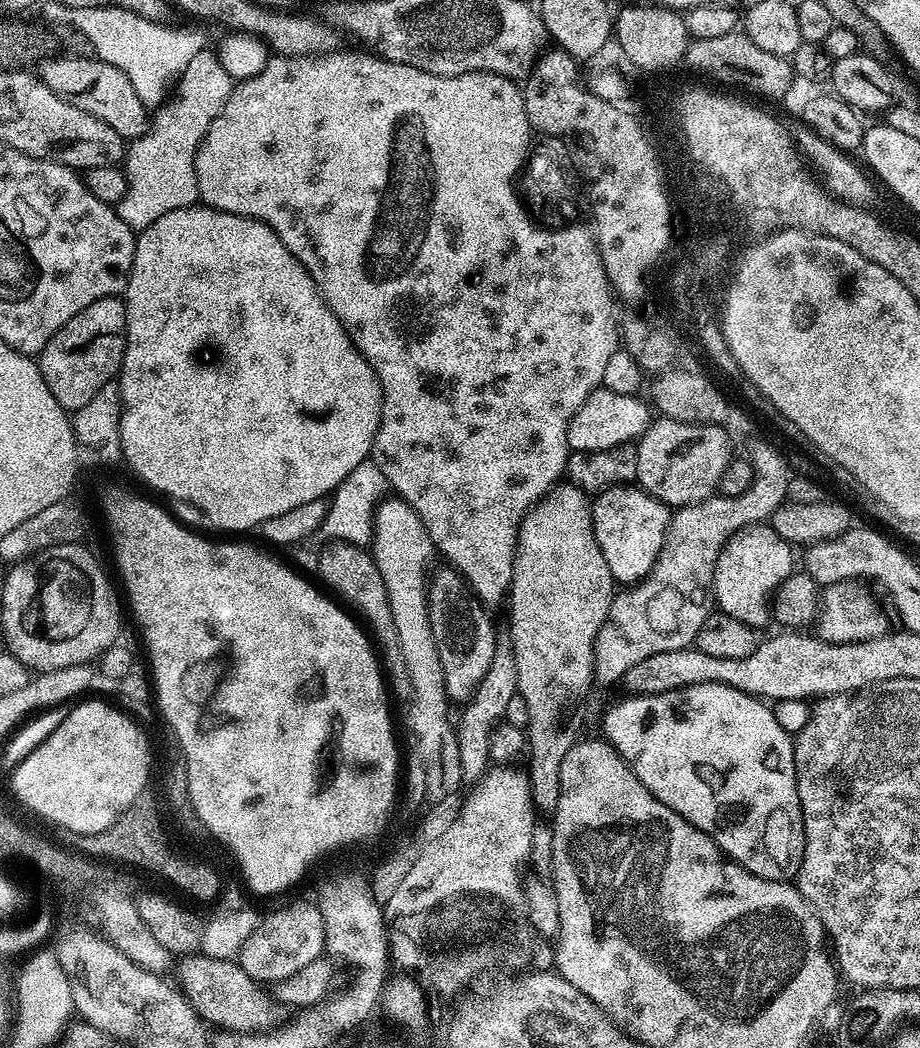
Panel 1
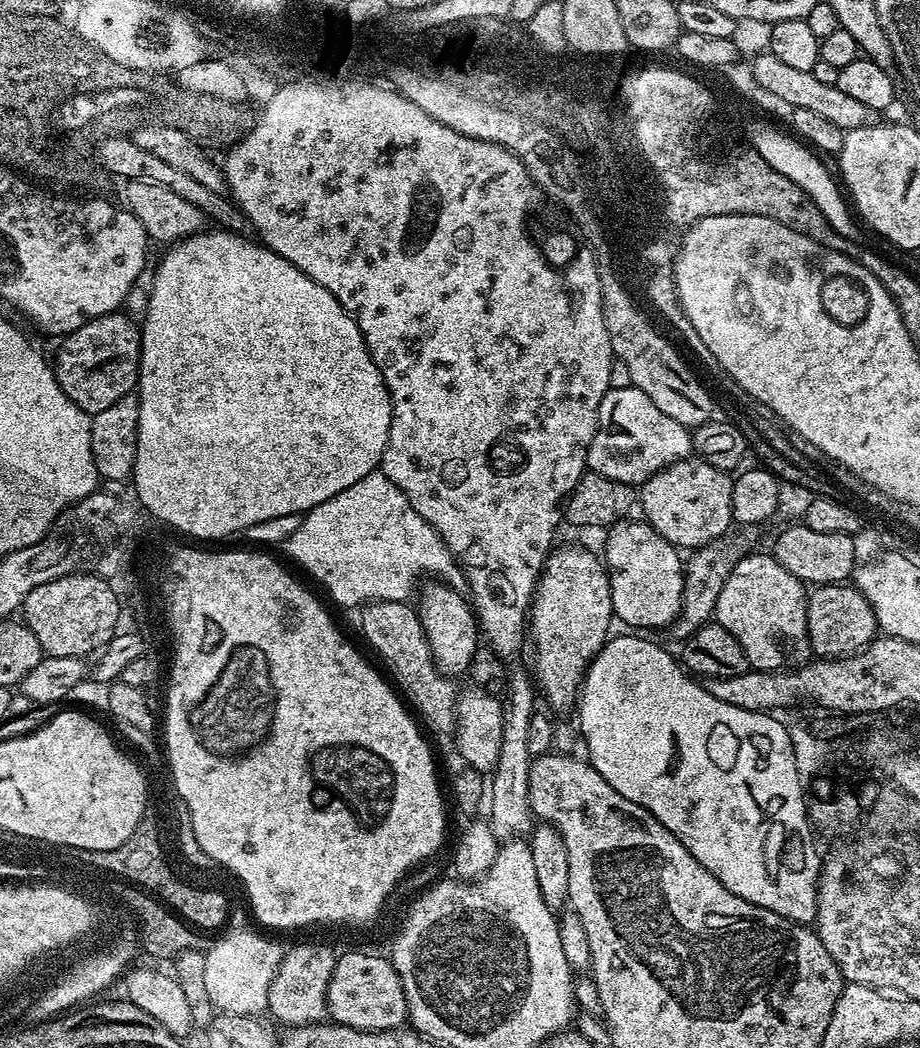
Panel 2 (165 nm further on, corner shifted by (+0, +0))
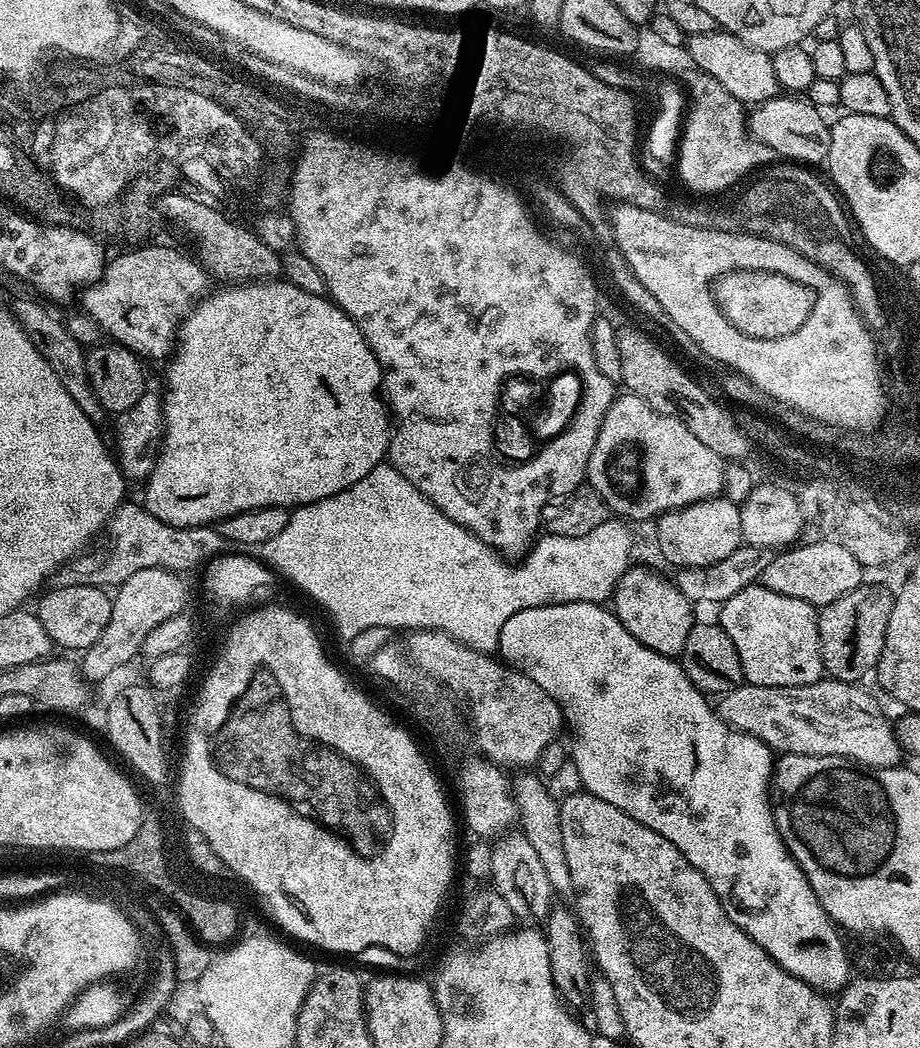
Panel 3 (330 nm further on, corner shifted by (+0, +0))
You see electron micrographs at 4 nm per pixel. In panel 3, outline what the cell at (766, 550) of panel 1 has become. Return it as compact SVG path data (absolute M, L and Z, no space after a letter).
M762 583L738 590L734 598L719 605L718 623L730 634L742 662L745 681L754 686L793 688L818 682L825 675L819 642L818 609L802 598L774 594Z

